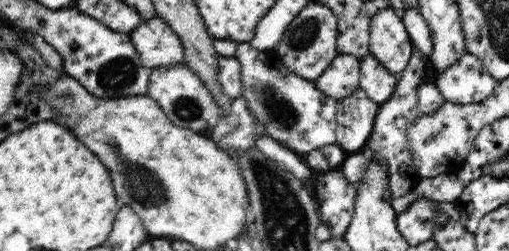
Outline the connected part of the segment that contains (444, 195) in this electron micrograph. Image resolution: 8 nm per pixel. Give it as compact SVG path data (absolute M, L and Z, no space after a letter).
M456 173L422 178L406 195L396 199L392 198L390 205L396 213L402 213L419 197L427 197L437 202L455 202L462 195L465 186Z

